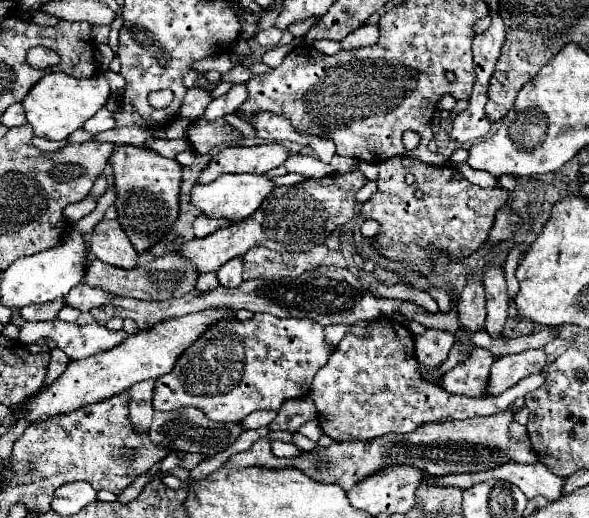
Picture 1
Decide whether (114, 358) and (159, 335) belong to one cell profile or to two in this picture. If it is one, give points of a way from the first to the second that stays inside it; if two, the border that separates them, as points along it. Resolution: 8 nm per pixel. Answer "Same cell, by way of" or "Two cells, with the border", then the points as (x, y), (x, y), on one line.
Same cell, by way of (139, 353)

